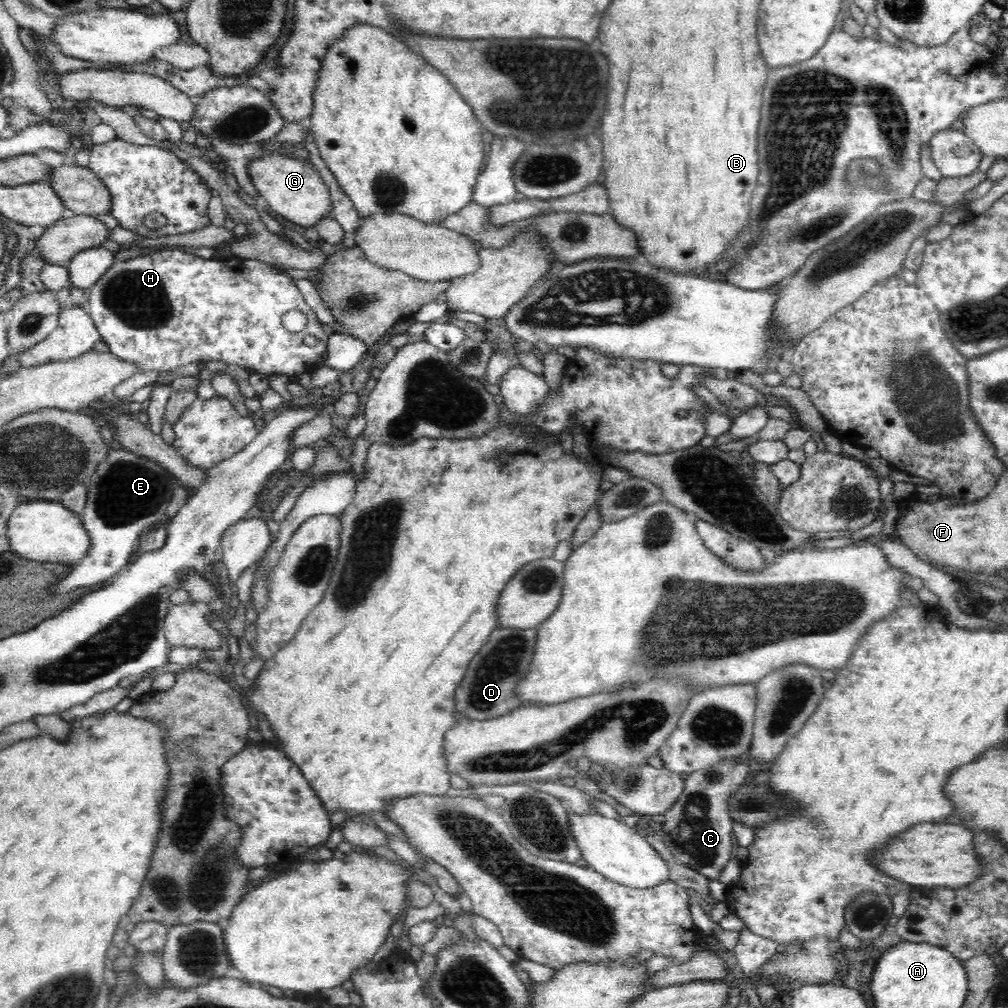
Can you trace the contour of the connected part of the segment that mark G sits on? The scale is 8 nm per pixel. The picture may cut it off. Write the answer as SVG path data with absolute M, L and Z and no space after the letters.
M273 153L253 159L248 165L248 172L258 194L267 200L272 210L288 221L307 228L328 217L332 208L328 187L309 161Z

